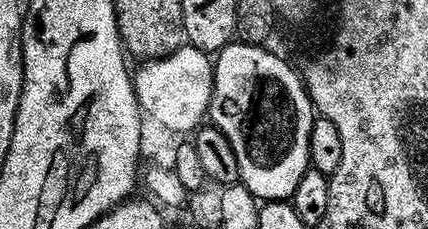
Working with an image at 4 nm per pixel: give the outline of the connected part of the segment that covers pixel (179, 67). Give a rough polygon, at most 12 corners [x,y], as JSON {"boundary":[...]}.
{"boundary":[[184,46],[134,69],[142,114],[178,134],[204,123],[212,57]]}

